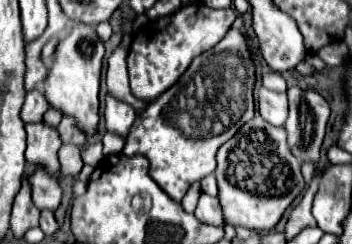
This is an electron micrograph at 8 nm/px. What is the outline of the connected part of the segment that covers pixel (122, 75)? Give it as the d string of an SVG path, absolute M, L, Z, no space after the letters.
M116 46L108 58L106 82L108 82L108 92L112 92L112 96L120 100L126 100L130 106L134 106L136 112L142 112L146 108L144 102L134 100L134 96L130 94L128 72L126 72L126 50L122 46Z

